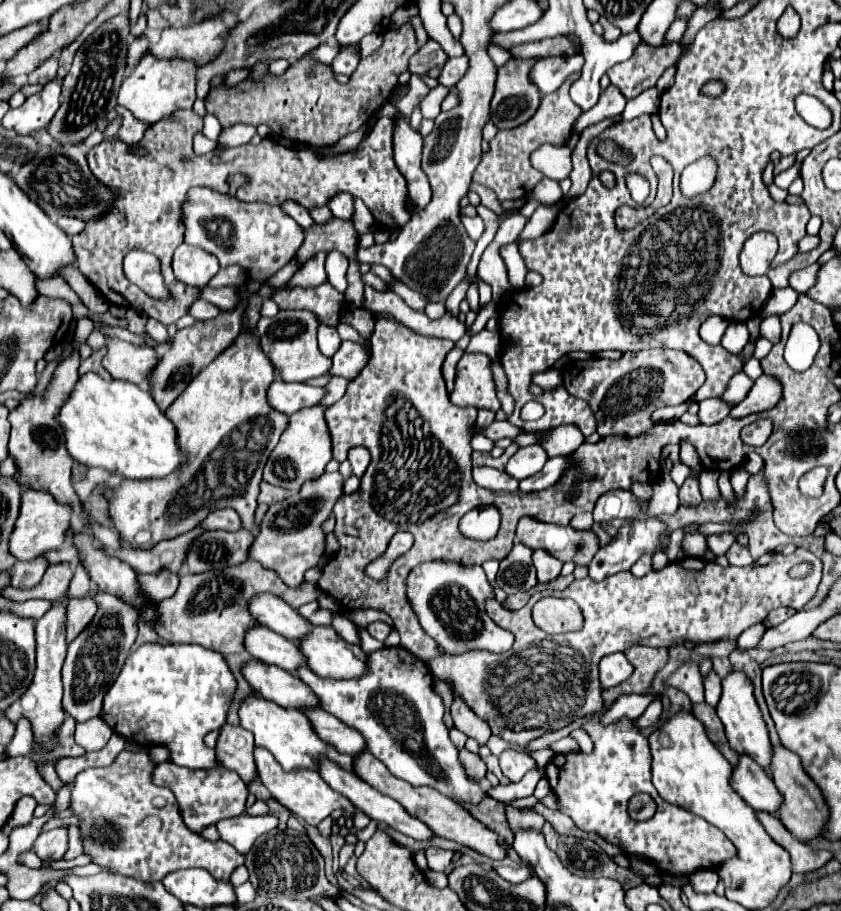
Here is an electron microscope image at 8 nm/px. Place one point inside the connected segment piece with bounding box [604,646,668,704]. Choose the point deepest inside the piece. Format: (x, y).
(647, 661)

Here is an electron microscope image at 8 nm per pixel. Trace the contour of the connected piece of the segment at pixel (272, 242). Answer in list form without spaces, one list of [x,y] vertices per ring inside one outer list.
[[[208,188],[190,190],[182,212],[186,244],[214,254],[220,262],[220,268],[240,266],[248,280],[254,282],[266,282],[292,260],[304,242],[304,230],[280,206],[240,202],[230,194],[218,194]]]

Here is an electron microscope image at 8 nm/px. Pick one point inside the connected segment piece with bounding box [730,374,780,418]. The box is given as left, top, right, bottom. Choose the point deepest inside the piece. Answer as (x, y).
(765, 392)

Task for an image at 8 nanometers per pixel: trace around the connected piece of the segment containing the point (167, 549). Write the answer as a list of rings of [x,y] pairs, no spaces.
[[[194,528],[192,532],[186,532],[178,538],[156,544],[152,550],[132,550],[129,546],[124,546],[113,555],[128,562],[140,574],[156,574],[156,570],[160,572],[162,568],[168,568],[170,572],[174,572],[174,570],[180,572],[180,566],[184,564],[184,558],[188,554],[188,546],[192,546],[192,542],[202,532],[206,532],[206,530]]]

